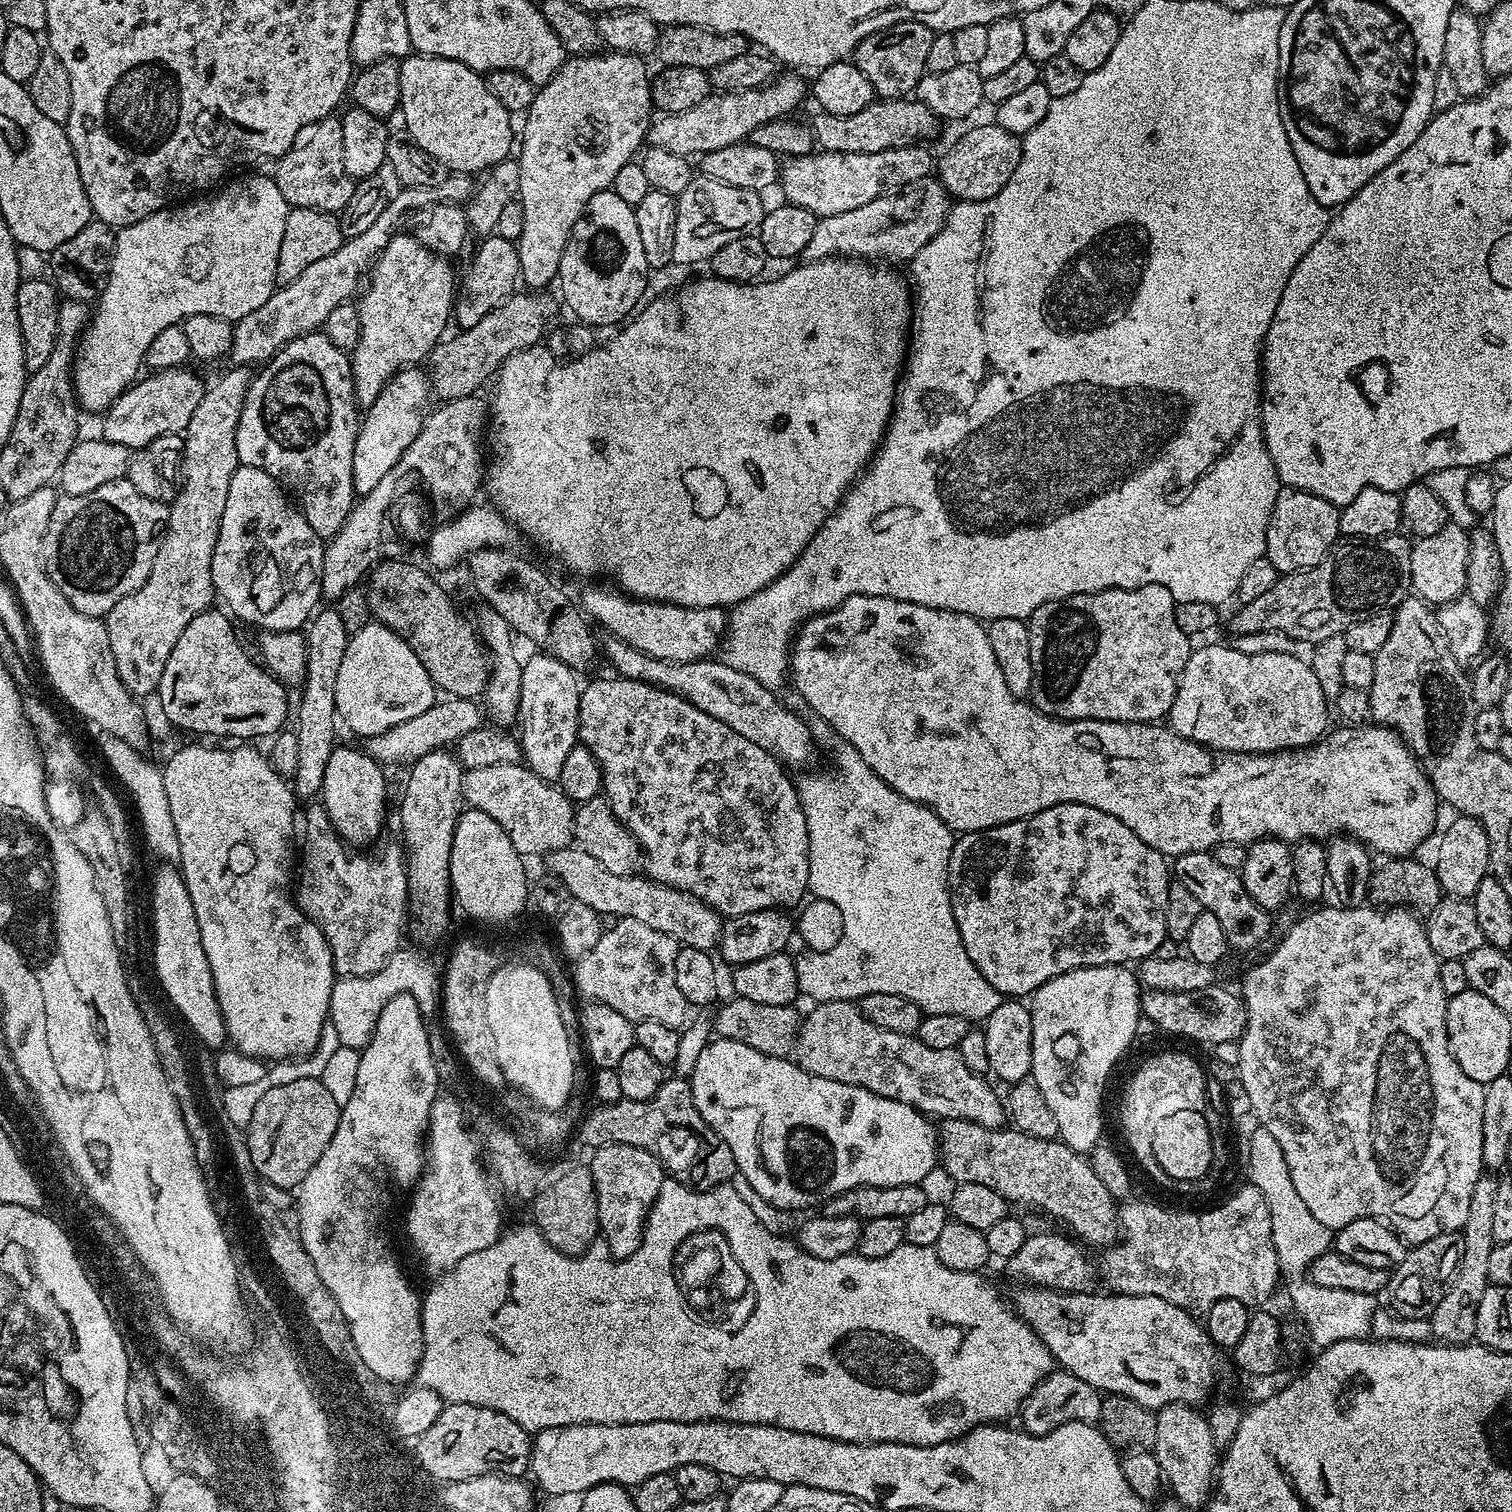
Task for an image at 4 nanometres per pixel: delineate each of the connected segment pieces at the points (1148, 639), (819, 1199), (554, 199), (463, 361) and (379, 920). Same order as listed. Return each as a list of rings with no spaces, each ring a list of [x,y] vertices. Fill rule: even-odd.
[[[1147,584],[1137,588],[1107,588],[1101,592],[1083,592],[1077,596],[1068,596],[1064,600],[1047,600],[1042,606],[1038,606],[1038,610],[1034,610],[1027,621],[1030,630],[1030,662],[1034,662],[1031,703],[1035,704],[1040,712],[1045,712],[1047,716],[1057,716],[1060,720],[1109,720],[1127,724],[1163,721],[1172,708],[1182,670],[1193,653],[1188,641],[1189,636],[1183,633],[1175,622],[1176,606],[1176,599],[1170,594],[1170,590],[1166,590],[1166,586],[1157,584]]]
[[[723,1038],[713,1039],[708,1043],[702,1050],[702,1054],[698,1054],[698,1062],[692,1067],[690,1073],[690,1083],[692,1085],[692,1093],[694,1094],[694,1106],[698,1110],[698,1114],[702,1114],[702,1118],[705,1122],[711,1126],[716,1133],[722,1137],[726,1142],[726,1146],[730,1146],[730,1154],[734,1154],[734,1162],[736,1163],[736,1171],[742,1177],[744,1175],[744,1180],[765,1200],[768,1204],[773,1204],[776,1208],[812,1208],[808,1210],[819,1209],[823,1204],[827,1202],[830,1198],[834,1198],[838,1194],[842,1194],[846,1190],[854,1190],[858,1186],[902,1186],[903,1184],[919,1184],[923,1185],[925,1183],[924,1179],[932,1172],[932,1167],[937,1167],[938,1164],[938,1132],[934,1127],[933,1121],[929,1119],[925,1113],[920,1112],[917,1108],[913,1108],[911,1104],[903,1104],[897,1100],[891,1100],[890,1098],[882,1098],[878,1094],[874,1094],[870,1090],[865,1088],[859,1088],[858,1086],[850,1086],[846,1082],[834,1082],[830,1078],[822,1078],[821,1076],[815,1076],[810,1074],[806,1070],[802,1070],[799,1064],[793,1062],[791,1059],[782,1056],[767,1056],[762,1054],[758,1050],[754,1050],[750,1046],[746,1046],[742,1042],[734,1042],[733,1040],[725,1040]]]
[[[604,50],[599,54],[572,56],[571,58],[565,59],[563,66],[561,66],[545,84],[539,85],[534,102],[528,107],[527,112],[523,113],[524,133],[522,133],[521,136],[519,133],[518,136],[518,152],[520,148],[520,153],[518,153],[518,159],[520,161],[520,194],[518,199],[522,206],[522,218],[526,222],[522,225],[522,234],[516,244],[516,249],[520,255],[520,280],[523,281],[523,283],[528,283],[525,285],[527,285],[529,289],[547,289],[544,287],[546,287],[551,280],[553,283],[553,281],[559,277],[562,254],[568,245],[568,239],[572,233],[574,222],[578,222],[578,218],[584,213],[586,206],[590,202],[590,198],[594,198],[596,192],[611,189],[612,183],[614,182],[614,174],[618,174],[618,170],[622,170],[622,166],[633,163],[634,157],[641,151],[648,134],[648,125],[654,116],[650,71],[648,72],[648,68],[643,62],[645,61],[641,59],[639,55],[611,50]]]
[[[532,290],[517,291],[490,310],[482,322],[457,331],[457,336],[449,335],[441,339],[426,361],[428,382],[435,399],[443,402],[479,393],[479,388],[487,380],[489,383],[510,357],[539,345],[545,339],[546,329],[557,319],[555,302],[544,295],[548,294],[537,294]]]
[[[312,802],[307,806],[309,808],[302,812],[304,849],[298,852],[300,881],[294,884],[296,907],[303,910],[322,930],[330,946],[337,977],[374,974],[386,966],[387,960],[401,947],[400,931],[404,928],[404,916],[406,920],[410,912],[405,849],[399,843],[388,844],[385,848],[377,847],[376,856],[371,856],[368,850],[357,850],[345,844],[334,830],[323,803]]]

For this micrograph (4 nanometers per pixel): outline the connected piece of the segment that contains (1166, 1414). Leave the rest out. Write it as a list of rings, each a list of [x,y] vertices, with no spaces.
[[[1167,1404],[1164,1408],[1156,1412],[1158,1422],[1158,1438],[1154,1449],[1158,1458],[1161,1477],[1172,1487],[1171,1495],[1186,1510],[1203,1509],[1204,1505],[1212,1499],[1214,1495],[1214,1485],[1218,1480],[1218,1449],[1214,1438],[1210,1435],[1208,1417],[1199,1407],[1191,1404]]]

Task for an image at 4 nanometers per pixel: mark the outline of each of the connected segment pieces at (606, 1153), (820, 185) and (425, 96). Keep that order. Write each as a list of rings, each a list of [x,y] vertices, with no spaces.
[[[607,1144],[595,1149],[591,1155],[590,1171],[594,1178],[594,1190],[598,1198],[600,1236],[608,1248],[608,1255],[618,1260],[624,1260],[630,1254],[634,1254],[642,1242],[644,1228],[648,1224],[648,1215],[658,1198],[658,1190],[662,1190],[662,1182],[666,1178],[666,1173],[655,1156],[638,1146]]]
[[[924,146],[887,148],[881,152],[826,152],[813,150],[806,156],[789,156],[780,169],[778,188],[784,191],[783,199],[810,210],[818,218],[846,214],[857,206],[866,206],[874,198],[889,190],[903,188],[910,182],[918,182],[934,168],[934,156]]]
[[[409,54],[400,60],[400,106],[399,115],[404,115],[404,128],[408,139],[413,140],[430,158],[438,158],[438,162],[446,165],[452,174],[487,173],[495,164],[509,159],[514,148],[514,132],[512,136],[513,117],[490,94],[487,79],[470,66],[450,58]]]

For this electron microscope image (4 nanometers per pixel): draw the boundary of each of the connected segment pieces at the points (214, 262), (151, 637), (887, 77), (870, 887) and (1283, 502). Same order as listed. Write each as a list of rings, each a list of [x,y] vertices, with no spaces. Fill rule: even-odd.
[[[249,175],[241,180],[229,179],[211,194],[159,208],[154,214],[116,232],[108,281],[95,301],[88,327],[76,345],[76,359],[72,361],[72,386],[85,413],[107,412],[109,406],[132,387],[144,368],[144,355],[150,342],[154,342],[154,334],[166,330],[166,326],[180,324],[194,314],[210,314],[235,322],[258,310],[258,306],[270,298],[277,287],[278,250],[282,250],[282,234],[286,230],[290,205],[282,198],[275,179]]]
[[[234,366],[230,368],[230,372],[224,373],[218,377],[213,384],[209,383],[205,387],[202,394],[202,402],[198,402],[198,406],[194,409],[194,415],[191,416],[187,428],[184,429],[182,435],[184,438],[184,471],[180,484],[180,492],[173,495],[168,509],[168,527],[165,528],[163,536],[160,538],[160,545],[154,554],[154,566],[150,566],[150,574],[146,578],[146,582],[142,582],[142,586],[138,586],[138,590],[134,590],[130,594],[126,594],[126,598],[122,598],[108,611],[107,616],[103,617],[106,626],[106,634],[110,638],[110,650],[114,654],[114,666],[118,670],[118,678],[122,678],[122,682],[126,686],[126,690],[130,690],[132,695],[137,698],[145,698],[157,691],[160,687],[160,679],[162,678],[162,670],[166,670],[166,658],[170,658],[170,650],[174,650],[174,642],[178,642],[178,638],[182,638],[182,630],[186,630],[186,626],[190,626],[190,622],[194,622],[194,618],[198,618],[198,614],[209,611],[213,607],[212,600],[216,596],[216,587],[212,581],[212,559],[214,558],[214,542],[218,542],[218,526],[222,522],[222,510],[226,510],[226,494],[230,491],[230,478],[234,478],[237,468],[241,467],[238,458],[238,446],[236,439],[238,438],[238,418],[242,418],[242,406],[246,402],[246,394],[248,388],[252,384],[253,373],[244,366]]]
[[[909,18],[862,38],[851,52],[850,59],[866,78],[870,78],[870,86],[877,97],[898,100],[915,93],[916,84],[926,75],[926,58],[933,35],[933,29]]]
[[[840,746],[836,752],[836,772],[812,772],[801,780],[795,781],[796,793],[800,804],[806,814],[806,830],[808,831],[808,857],[810,858],[810,874],[808,875],[808,892],[813,897],[830,899],[834,905],[842,910],[842,926],[844,932],[836,946],[823,952],[805,951],[805,956],[795,957],[796,973],[798,974],[798,986],[803,995],[808,995],[812,1002],[825,1000],[851,1000],[859,1001],[866,994],[902,994],[902,998],[910,998],[920,1008],[921,1013],[933,1016],[934,1014],[958,1014],[960,1018],[966,1018],[970,1022],[985,1022],[990,1014],[997,1009],[1002,999],[998,990],[986,982],[986,978],[978,972],[978,966],[970,962],[970,954],[966,954],[966,946],[962,944],[962,938],[958,932],[958,922],[954,922],[954,910],[952,909],[952,896],[948,892],[948,867],[950,866],[950,854],[954,843],[954,833],[947,828],[934,814],[932,808],[925,804],[906,798],[898,794],[854,750],[851,746]]]
[[[1281,487],[1266,526],[1264,547],[1264,555],[1274,562],[1277,573],[1301,572],[1318,566],[1340,539],[1340,508],[1337,505],[1306,490]]]

